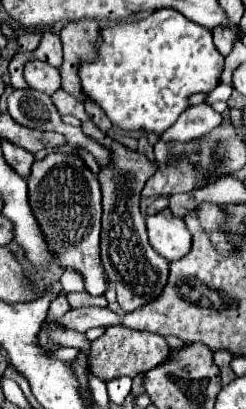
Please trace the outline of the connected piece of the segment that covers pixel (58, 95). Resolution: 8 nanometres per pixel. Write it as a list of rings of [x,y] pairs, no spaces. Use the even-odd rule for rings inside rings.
[[[57,90],[53,94],[53,104],[61,116],[77,116],[83,122],[83,132],[89,138],[111,148],[111,152],[113,152],[111,166],[101,168],[101,172],[99,172],[99,182],[101,182],[101,190],[103,190],[101,262],[103,262],[109,282],[115,284],[119,306],[125,312],[133,312],[135,308],[155,300],[155,296],[159,296],[163,292],[167,278],[169,278],[169,274],[167,274],[169,262],[151,248],[151,244],[147,240],[145,216],[139,212],[139,194],[141,194],[145,182],[149,180],[149,176],[153,176],[153,172],[157,172],[157,162],[111,140],[105,132],[101,132],[97,128],[97,124],[93,120],[89,120],[89,114],[85,112],[83,104],[77,98],[73,98],[71,94],[67,94],[65,90]]]

